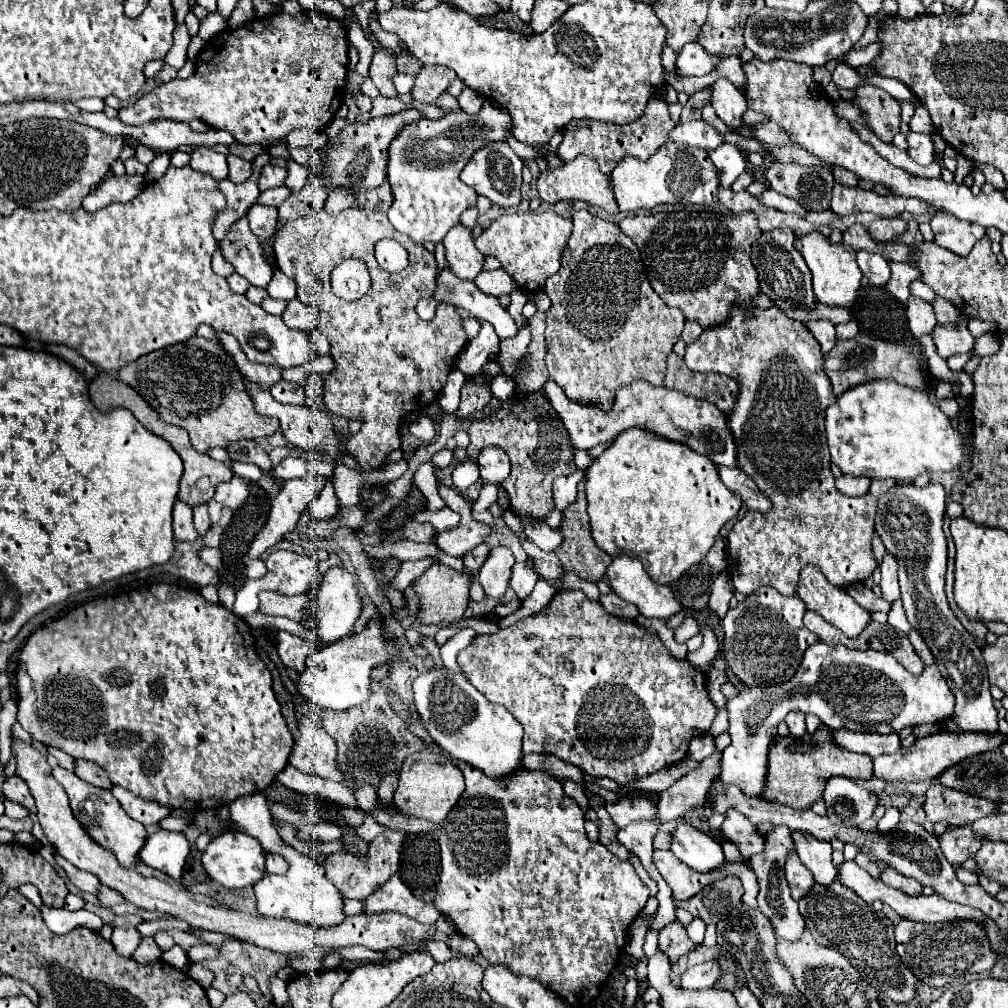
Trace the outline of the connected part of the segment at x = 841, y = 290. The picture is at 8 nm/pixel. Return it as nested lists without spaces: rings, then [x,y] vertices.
[[[811,232],[807,236],[801,236],[795,242],[795,248],[803,254],[811,274],[813,274],[813,290],[815,298],[821,304],[827,306],[841,306],[841,308],[851,308],[857,302],[857,290],[861,288],[861,278],[863,272],[859,270],[855,262],[855,250],[845,244],[831,244],[829,238],[823,234]]]

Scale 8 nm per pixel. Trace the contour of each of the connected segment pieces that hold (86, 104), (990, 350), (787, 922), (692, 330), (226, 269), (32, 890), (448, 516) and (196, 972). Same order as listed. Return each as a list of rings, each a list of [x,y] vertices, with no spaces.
[[[83,98],[83,100],[73,100],[71,104],[75,104],[79,110],[85,110],[85,112],[103,112],[103,100],[99,98]]]
[[[983,334],[979,338],[975,338],[975,348],[973,348],[973,356],[991,356],[999,350],[999,336],[995,334]]]
[[[773,826],[773,830],[769,830],[765,834],[765,850],[759,856],[751,856],[751,868],[757,874],[757,880],[761,886],[761,892],[757,896],[759,908],[771,920],[777,936],[781,936],[783,940],[799,940],[799,936],[803,934],[803,926],[805,926],[803,916],[797,910],[797,902],[791,898],[789,884],[787,884],[785,872],[783,872],[785,860],[793,850],[795,850],[795,846],[793,846],[793,838],[791,838],[791,830],[787,826]]]
[[[687,320],[685,322],[685,328],[683,328],[683,332],[681,332],[681,340],[685,342],[685,344],[691,344],[693,340],[697,340],[699,338],[699,334],[703,332],[703,328],[699,326],[699,324],[695,324],[695,322],[691,322],[691,320]]]
[[[219,250],[213,254],[213,262],[211,262],[211,264],[213,264],[213,272],[219,274],[219,276],[223,276],[223,278],[227,278],[227,276],[231,276],[235,270],[233,270],[233,266],[231,266],[229,262],[225,262],[223,256],[219,256],[219,254],[221,254]]]
[[[25,884],[25,886],[21,886],[21,888],[19,888],[19,892],[21,892],[23,896],[27,896],[27,898],[31,900],[31,904],[35,904],[37,908],[41,908],[41,906],[43,906],[41,896],[39,896],[39,892],[37,892],[37,888],[35,888],[33,884]]]
[[[443,508],[443,510],[437,510],[437,512],[431,512],[431,510],[415,512],[415,514],[411,514],[411,518],[419,520],[419,522],[431,522],[437,532],[453,528],[461,520],[461,516],[457,512],[453,512],[453,510],[449,510],[449,508]]]
[[[187,964],[187,968],[185,968],[185,972],[187,972],[187,976],[191,976],[197,984],[201,984],[203,988],[209,988],[211,986],[211,982],[213,982],[213,972],[209,970],[209,968],[205,968],[203,964]]]

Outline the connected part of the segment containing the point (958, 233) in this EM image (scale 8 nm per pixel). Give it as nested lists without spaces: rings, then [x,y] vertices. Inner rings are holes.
[[[939,214],[931,218],[931,230],[935,234],[933,242],[941,248],[947,248],[949,252],[957,256],[967,256],[975,242],[985,234],[985,228],[979,224],[957,220],[951,214]]]

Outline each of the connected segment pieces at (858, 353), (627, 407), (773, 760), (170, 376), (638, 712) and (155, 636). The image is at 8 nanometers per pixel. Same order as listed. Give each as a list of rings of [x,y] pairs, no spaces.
[[[859,334],[857,338],[851,338],[851,340],[837,340],[835,348],[831,348],[831,352],[825,354],[823,358],[825,358],[823,366],[825,366],[827,376],[831,378],[835,396],[843,394],[851,386],[863,384],[873,378],[887,378],[887,380],[899,382],[903,386],[927,390],[927,382],[921,372],[921,366],[927,362],[927,358],[925,358],[923,348],[917,340],[913,340],[913,342],[885,342],[885,340],[877,340],[877,338],[869,338],[869,336]]]
[[[547,380],[545,386],[545,396],[549,400],[549,404],[555,408],[555,412],[559,414],[563,426],[567,428],[567,434],[569,434],[569,440],[571,440],[571,446],[575,450],[589,450],[597,444],[607,444],[607,440],[613,440],[613,436],[617,436],[619,432],[627,430],[627,428],[643,428],[645,432],[653,432],[655,436],[659,438],[665,438],[665,440],[671,440],[671,442],[681,442],[685,446],[689,446],[691,450],[699,452],[699,454],[705,454],[709,456],[711,462],[715,464],[723,464],[723,466],[737,466],[737,452],[735,452],[735,442],[733,442],[733,436],[731,436],[731,430],[727,426],[727,418],[723,412],[719,412],[715,408],[715,404],[707,402],[707,400],[699,400],[699,398],[693,398],[693,396],[685,396],[683,392],[675,392],[675,390],[669,390],[665,386],[651,386],[643,380],[639,382],[633,382],[633,384],[627,384],[623,388],[619,388],[619,392],[615,392],[615,402],[611,406],[611,410],[603,410],[595,404],[583,404],[579,406],[579,402],[575,400],[567,400],[563,388],[559,388],[559,384],[555,384],[555,380]]]
[[[819,728],[815,734],[807,734],[803,738],[781,738],[777,736],[769,748],[767,762],[767,788],[763,788],[763,800],[781,802],[795,810],[813,808],[820,816],[826,815],[826,806],[821,799],[823,788],[831,776],[845,776],[851,780],[869,780],[873,778],[873,762],[865,754],[845,752],[831,742],[831,734],[827,728]]]
[[[197,336],[139,356],[139,360],[133,360],[117,372],[117,380],[137,390],[167,424],[185,428],[197,452],[207,452],[217,446],[225,448],[235,440],[255,440],[279,432],[279,420],[255,412],[233,356]]]
[[[557,592],[553,596],[553,600],[541,610],[535,612],[527,618],[521,618],[519,622],[497,630],[495,634],[479,634],[475,636],[475,640],[457,654],[457,664],[461,668],[461,672],[465,674],[465,678],[493,704],[501,704],[503,708],[507,708],[517,722],[521,722],[521,726],[525,728],[525,736],[523,736],[523,754],[553,754],[577,768],[581,768],[585,774],[595,776],[595,778],[611,778],[617,784],[629,784],[635,780],[641,780],[643,776],[655,774],[659,770],[663,770],[665,766],[671,766],[679,760],[683,760],[687,756],[689,750],[689,742],[695,734],[695,730],[699,732],[707,732],[713,718],[715,718],[715,704],[709,700],[707,696],[707,688],[705,688],[705,674],[701,670],[695,670],[687,660],[677,660],[669,654],[669,650],[663,646],[663,642],[657,636],[647,634],[645,630],[641,630],[635,622],[627,620],[627,618],[617,618],[611,616],[603,610],[601,602],[593,602],[589,600],[583,592]]]
[[[150,584],[121,596],[97,598],[83,606],[73,608],[59,620],[43,624],[25,640],[23,650],[19,654],[17,694],[19,694],[17,722],[23,726],[23,730],[27,730],[33,736],[33,740],[43,742],[45,746],[55,746],[67,752],[69,756],[73,756],[75,760],[83,758],[95,762],[109,774],[113,784],[145,800],[157,800],[159,804],[169,808],[201,812],[231,804],[235,798],[261,792],[287,766],[287,758],[293,750],[293,736],[287,730],[287,724],[281,716],[281,706],[275,700],[271,688],[271,672],[255,652],[255,638],[247,622],[241,616],[235,616],[231,610],[207,602],[197,590],[179,588],[175,584]]]

